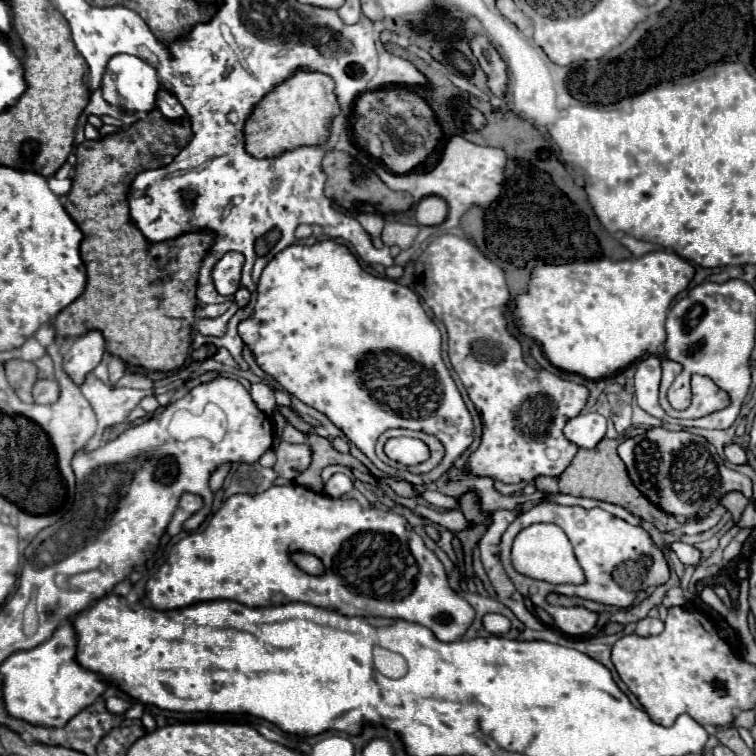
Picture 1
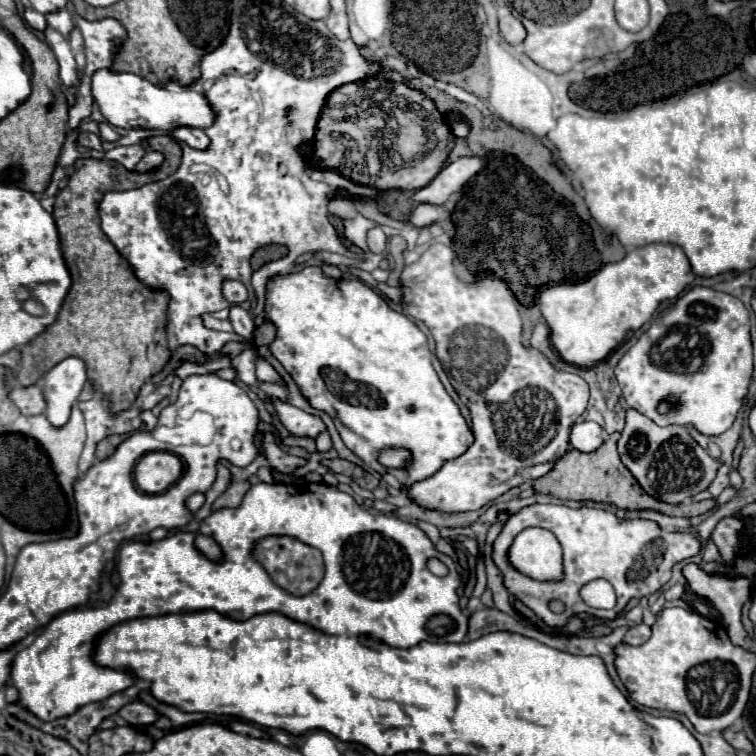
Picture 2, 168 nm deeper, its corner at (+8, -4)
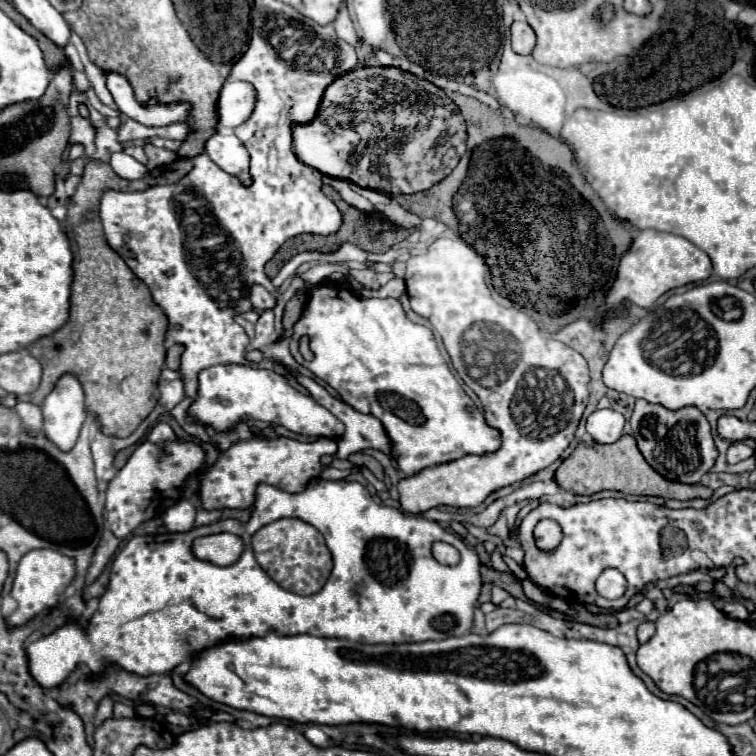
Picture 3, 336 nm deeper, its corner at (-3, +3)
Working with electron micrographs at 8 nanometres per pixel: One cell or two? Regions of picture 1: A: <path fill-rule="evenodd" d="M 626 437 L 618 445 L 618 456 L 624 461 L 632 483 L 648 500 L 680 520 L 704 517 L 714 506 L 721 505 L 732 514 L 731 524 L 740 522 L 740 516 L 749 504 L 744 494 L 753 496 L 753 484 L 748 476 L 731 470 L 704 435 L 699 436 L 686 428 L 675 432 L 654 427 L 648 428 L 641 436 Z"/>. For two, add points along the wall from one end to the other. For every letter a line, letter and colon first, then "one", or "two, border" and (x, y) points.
A: two, border (743, 494), (736, 490), (728, 491), (719, 499), (719, 504)

